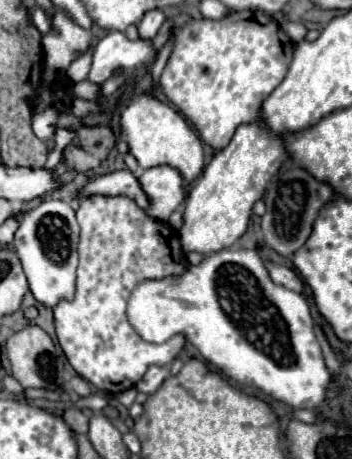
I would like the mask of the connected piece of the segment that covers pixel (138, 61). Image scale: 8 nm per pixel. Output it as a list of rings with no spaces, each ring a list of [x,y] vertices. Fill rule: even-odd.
[[[109,32],[99,40],[93,52],[93,66],[89,72],[91,82],[105,82],[115,68],[135,68],[155,60],[151,40],[127,40],[123,32]]]

